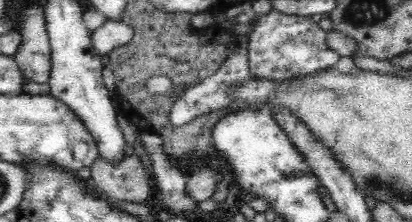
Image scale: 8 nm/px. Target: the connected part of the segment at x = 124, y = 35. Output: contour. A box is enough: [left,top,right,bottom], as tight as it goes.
[90,20,133,56]

